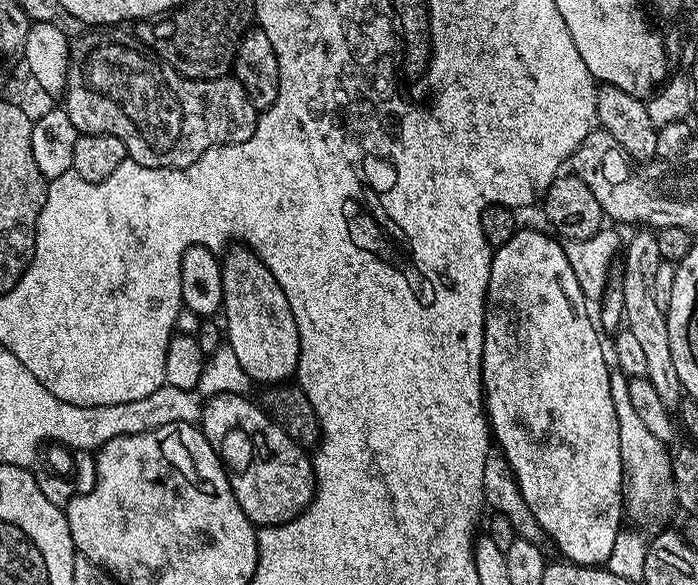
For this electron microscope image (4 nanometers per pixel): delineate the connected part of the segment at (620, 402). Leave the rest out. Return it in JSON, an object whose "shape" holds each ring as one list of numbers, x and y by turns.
{"shape":[[617,366,611,367,610,388,619,422,619,450,623,462,623,500,625,517,635,528,651,538,669,524,672,508,676,506,676,483,673,481,671,451,638,417,630,401,629,377]]}

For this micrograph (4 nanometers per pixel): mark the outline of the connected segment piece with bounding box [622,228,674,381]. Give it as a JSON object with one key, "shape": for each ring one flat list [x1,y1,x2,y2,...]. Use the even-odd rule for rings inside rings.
{"shape":[[648,228,639,229,624,248,624,278,622,280,622,298,624,306,624,320,627,324,627,331,630,331,639,341,646,359,646,375,651,381,654,379,654,370,652,370,652,360,658,362,656,366,668,366,674,370,673,355,670,354,669,328,667,315,657,309,654,301,654,279,658,266,663,258,658,248,656,232]]}

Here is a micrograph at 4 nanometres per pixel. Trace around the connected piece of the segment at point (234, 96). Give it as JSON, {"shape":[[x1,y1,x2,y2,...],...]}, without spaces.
{"shape":[[94,28,71,35,68,43,67,79,62,107,77,133,110,134,126,146,128,159,151,168,185,168,217,144,250,138,256,129,258,109,248,101,235,78,189,80,172,66,155,58,142,40,122,28]]}

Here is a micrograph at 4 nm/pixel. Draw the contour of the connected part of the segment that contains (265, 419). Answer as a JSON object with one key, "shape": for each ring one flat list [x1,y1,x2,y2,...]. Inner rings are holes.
{"shape":[[252,403,249,408,243,407,243,417,238,424,226,432,218,443,218,455,228,473,228,481,232,486,232,493,248,515,249,520,257,526,271,526,287,524,300,515,312,500,314,495,314,464,301,445,295,444,285,434,283,428,268,415,263,407]]}

